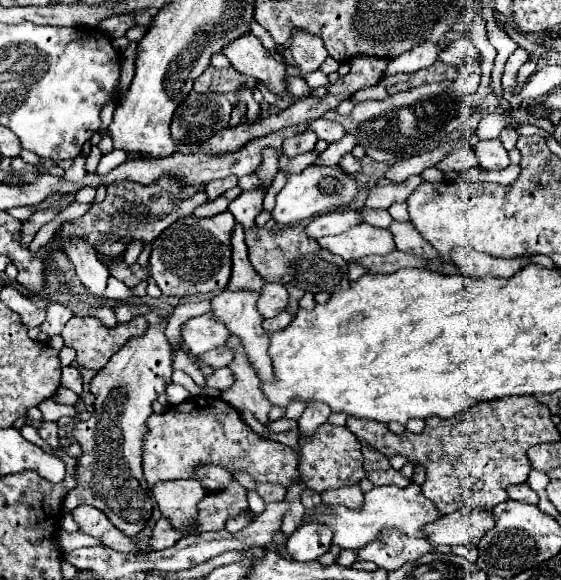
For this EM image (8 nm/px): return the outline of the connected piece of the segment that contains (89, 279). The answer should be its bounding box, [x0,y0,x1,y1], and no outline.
[64,236,108,296]

